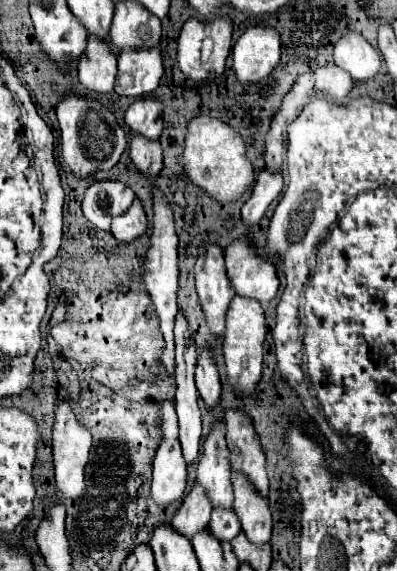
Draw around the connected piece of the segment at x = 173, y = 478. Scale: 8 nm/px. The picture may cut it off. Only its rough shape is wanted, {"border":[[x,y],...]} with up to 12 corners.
{"border":[[174,402],[160,404],[162,432],[154,458],[152,498],[182,500],[186,460]]}

